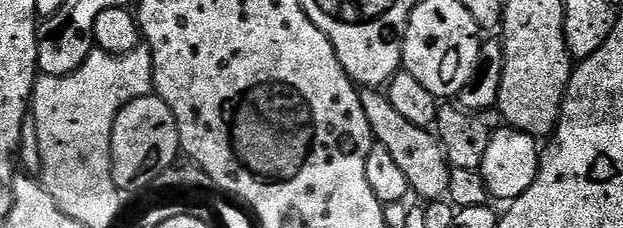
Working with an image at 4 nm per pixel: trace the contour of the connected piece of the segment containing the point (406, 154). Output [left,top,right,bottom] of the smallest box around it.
[359,87,451,201]

